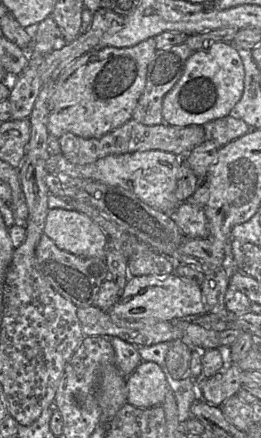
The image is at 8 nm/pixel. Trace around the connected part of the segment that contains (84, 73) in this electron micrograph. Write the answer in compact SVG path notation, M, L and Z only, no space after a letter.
M148 38L131 47L95 49L75 60L56 80L53 109L47 125L49 134L56 138L65 133L100 138L132 119L155 52L156 39Z

